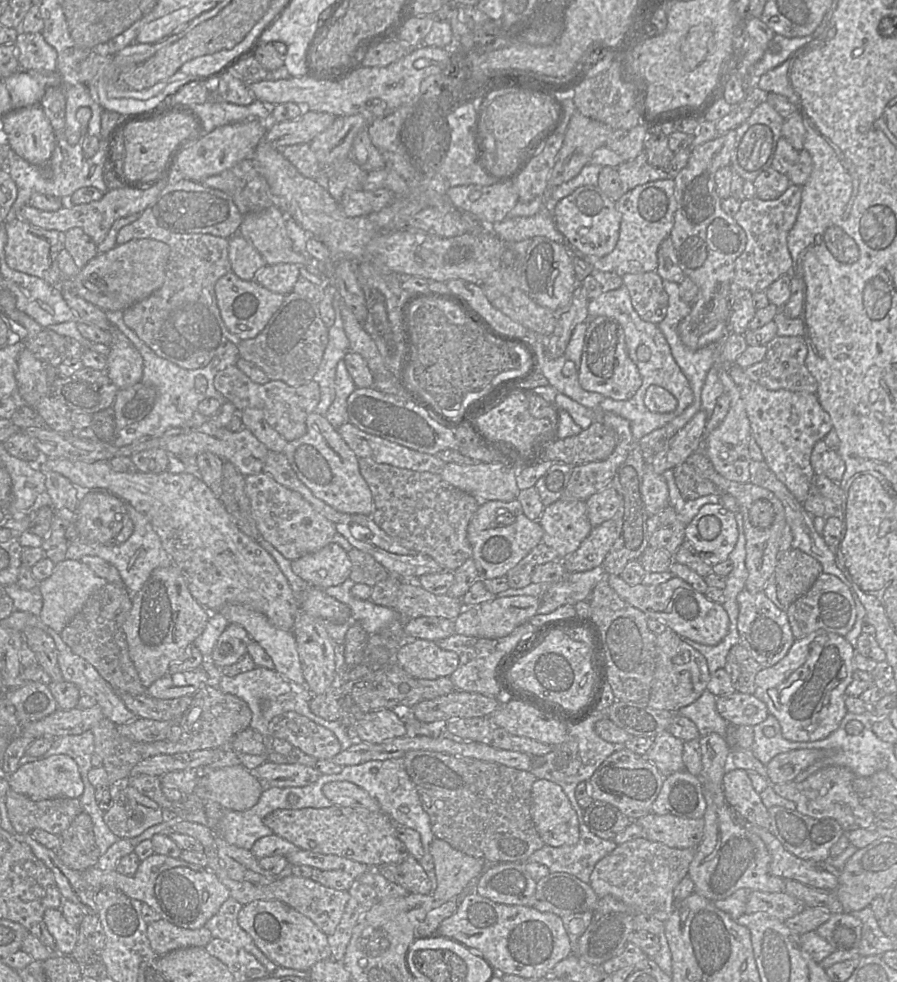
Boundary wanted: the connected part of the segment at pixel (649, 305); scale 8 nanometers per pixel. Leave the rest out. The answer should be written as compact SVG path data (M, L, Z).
M657 271L628 273L622 276L622 280L640 318L659 324L667 314L669 297Z

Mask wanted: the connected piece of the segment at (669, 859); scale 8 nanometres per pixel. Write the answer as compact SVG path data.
M640 837L627 841L599 860L589 880L598 898L612 896L634 910L665 922L674 909L673 892L688 875L696 848L677 849Z

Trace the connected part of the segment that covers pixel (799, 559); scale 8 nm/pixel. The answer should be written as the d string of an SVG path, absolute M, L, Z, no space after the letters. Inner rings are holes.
M791 548L781 553L773 574L779 602L788 608L807 593L821 573L821 564L805 552Z

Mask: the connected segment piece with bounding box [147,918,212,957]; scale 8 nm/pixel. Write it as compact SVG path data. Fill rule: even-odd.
M161 918L147 925L147 937L156 955L187 947L205 947L212 939L210 931L204 926L200 929L186 929Z

